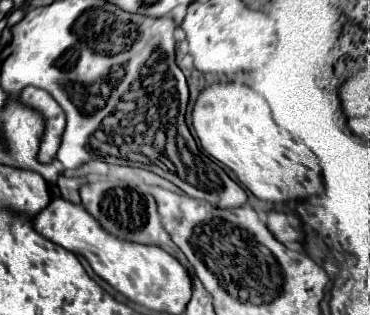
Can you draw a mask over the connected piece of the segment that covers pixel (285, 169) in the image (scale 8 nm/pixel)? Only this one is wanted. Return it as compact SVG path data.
M214 82L204 88L192 110L192 126L204 152L230 168L236 180L260 200L286 202L322 190L316 156L274 124L268 102L244 82Z

